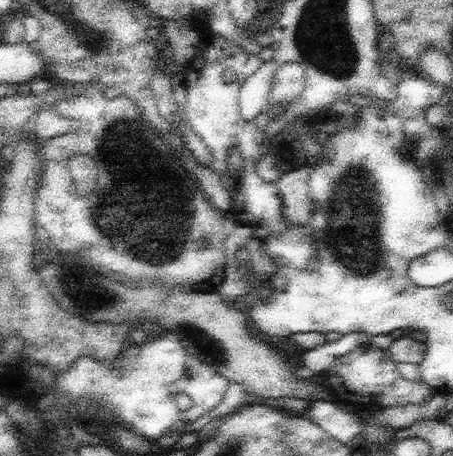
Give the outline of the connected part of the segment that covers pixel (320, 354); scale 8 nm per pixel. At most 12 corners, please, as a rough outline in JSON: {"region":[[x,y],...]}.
{"region":[[350,332],[341,340],[324,342],[308,350],[303,366],[324,375],[337,358],[361,344],[371,334]]}

